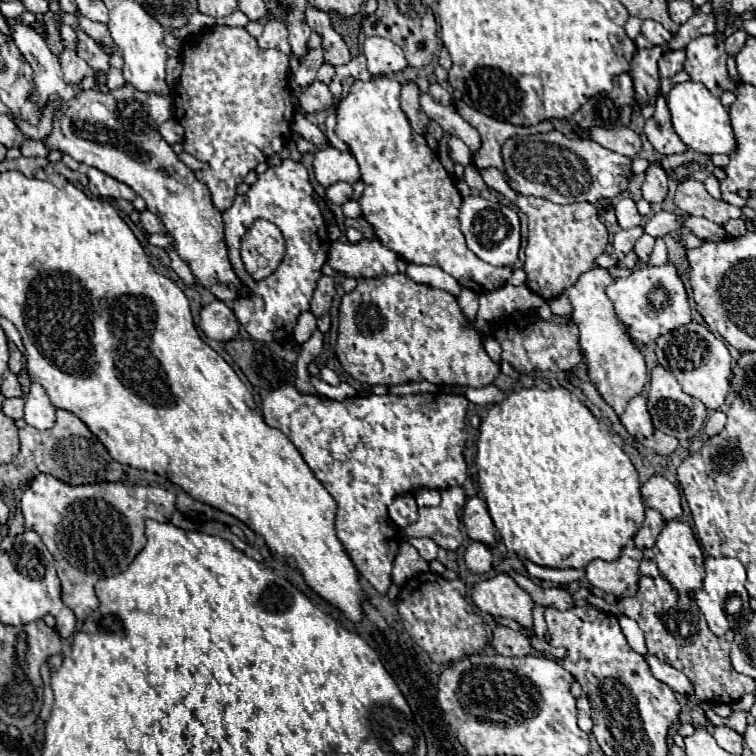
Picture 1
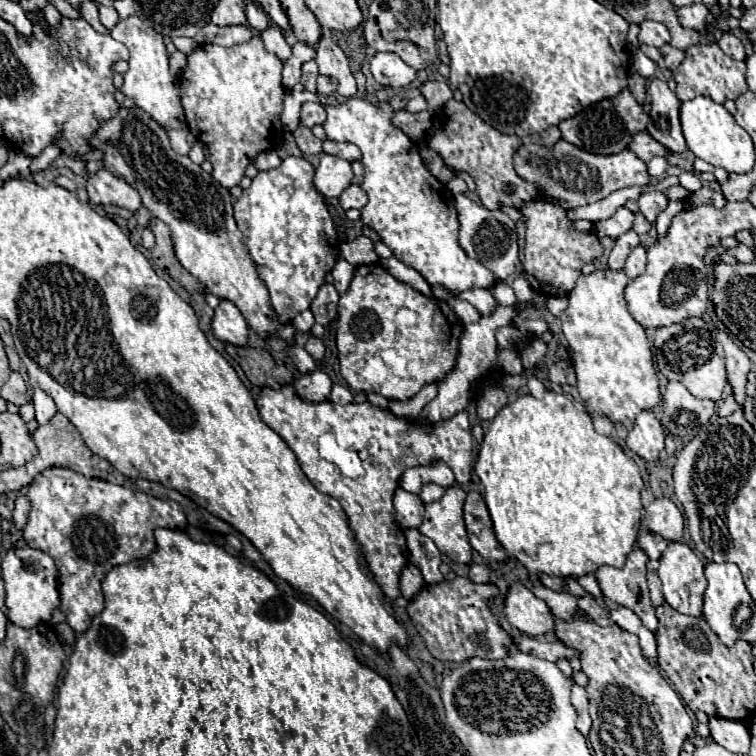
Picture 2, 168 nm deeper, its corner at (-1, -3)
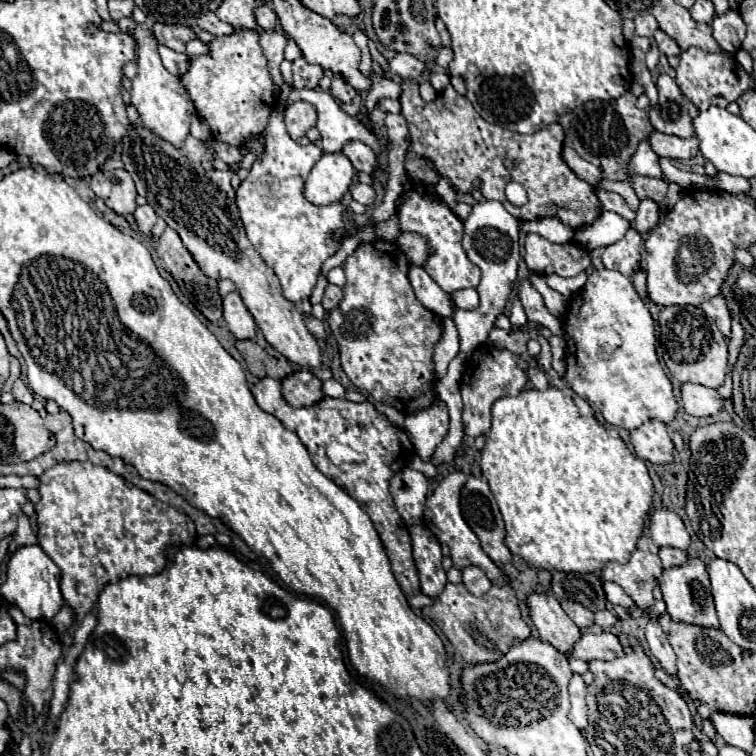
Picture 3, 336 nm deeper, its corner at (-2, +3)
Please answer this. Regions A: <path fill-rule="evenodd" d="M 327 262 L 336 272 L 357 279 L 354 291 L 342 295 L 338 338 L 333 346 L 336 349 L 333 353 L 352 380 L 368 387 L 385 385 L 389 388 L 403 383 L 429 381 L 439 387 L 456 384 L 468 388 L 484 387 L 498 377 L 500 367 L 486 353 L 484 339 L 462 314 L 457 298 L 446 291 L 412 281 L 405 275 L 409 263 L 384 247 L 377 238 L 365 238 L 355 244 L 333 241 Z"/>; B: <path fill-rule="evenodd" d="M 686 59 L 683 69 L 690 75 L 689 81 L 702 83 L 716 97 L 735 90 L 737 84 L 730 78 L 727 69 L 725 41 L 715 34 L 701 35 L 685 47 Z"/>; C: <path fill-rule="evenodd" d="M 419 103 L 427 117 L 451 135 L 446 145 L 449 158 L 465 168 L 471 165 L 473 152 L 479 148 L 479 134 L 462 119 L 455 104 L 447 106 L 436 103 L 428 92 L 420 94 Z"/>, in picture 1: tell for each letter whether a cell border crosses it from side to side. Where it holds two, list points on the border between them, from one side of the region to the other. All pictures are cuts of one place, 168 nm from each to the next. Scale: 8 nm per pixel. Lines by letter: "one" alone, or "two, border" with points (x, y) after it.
A: two, border (404, 274), (402, 272), (395, 272), (393, 274), (360, 277), (357, 279)
B: one
C: two, border (451, 136), (457, 136), (472, 152)

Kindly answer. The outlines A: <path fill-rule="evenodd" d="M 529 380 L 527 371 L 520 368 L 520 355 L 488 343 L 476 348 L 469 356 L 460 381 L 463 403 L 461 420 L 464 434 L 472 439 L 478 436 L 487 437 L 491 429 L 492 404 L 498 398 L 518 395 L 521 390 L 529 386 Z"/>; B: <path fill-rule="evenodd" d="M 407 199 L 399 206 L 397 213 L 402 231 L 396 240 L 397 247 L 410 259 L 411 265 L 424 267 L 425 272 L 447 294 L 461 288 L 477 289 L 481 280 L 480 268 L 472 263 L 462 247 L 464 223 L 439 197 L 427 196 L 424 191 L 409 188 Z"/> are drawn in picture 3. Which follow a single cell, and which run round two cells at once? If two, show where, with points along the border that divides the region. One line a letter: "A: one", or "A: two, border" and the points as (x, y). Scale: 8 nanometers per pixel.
A: one
B: two, border (402, 232), (412, 231), (420, 234), (428, 243), (429, 254), (425, 258), (423, 266)

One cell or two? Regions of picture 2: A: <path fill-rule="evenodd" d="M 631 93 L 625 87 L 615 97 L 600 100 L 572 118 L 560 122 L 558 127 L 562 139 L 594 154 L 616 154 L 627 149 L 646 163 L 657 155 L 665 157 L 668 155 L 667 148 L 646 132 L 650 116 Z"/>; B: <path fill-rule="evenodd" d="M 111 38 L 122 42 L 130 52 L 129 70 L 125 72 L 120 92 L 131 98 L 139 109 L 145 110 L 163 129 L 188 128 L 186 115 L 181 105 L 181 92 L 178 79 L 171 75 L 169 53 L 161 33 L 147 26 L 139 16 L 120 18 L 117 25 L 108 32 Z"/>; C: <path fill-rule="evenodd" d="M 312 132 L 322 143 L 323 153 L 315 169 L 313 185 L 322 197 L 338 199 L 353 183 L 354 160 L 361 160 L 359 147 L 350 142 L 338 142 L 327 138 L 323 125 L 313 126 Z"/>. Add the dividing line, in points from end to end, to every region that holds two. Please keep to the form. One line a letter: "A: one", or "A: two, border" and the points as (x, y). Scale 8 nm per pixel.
A: two, border (645, 131), (638, 131), (626, 145), (627, 148)
B: one
C: two, border (323, 153), (331, 153), (352, 162)

